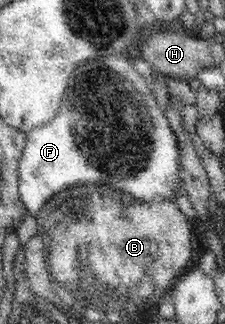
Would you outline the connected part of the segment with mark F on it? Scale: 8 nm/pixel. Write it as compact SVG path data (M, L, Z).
M121 54L84 60L75 70L61 102L58 115L26 135L18 159L18 193L25 213L37 217L45 203L59 191L80 184L101 184L131 194L139 202L158 198L173 201L173 191L183 184L179 171L179 146L167 117L149 89L147 81L134 69L133 61Z

